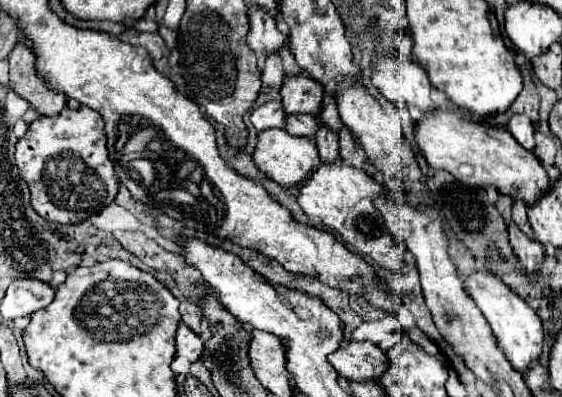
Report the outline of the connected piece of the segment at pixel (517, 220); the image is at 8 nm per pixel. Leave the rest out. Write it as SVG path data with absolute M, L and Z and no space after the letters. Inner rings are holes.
M514 202L512 206L512 220L514 224L524 232L524 234L532 234L532 228L530 228L530 222L528 222L528 216L526 216L526 204L522 202Z

